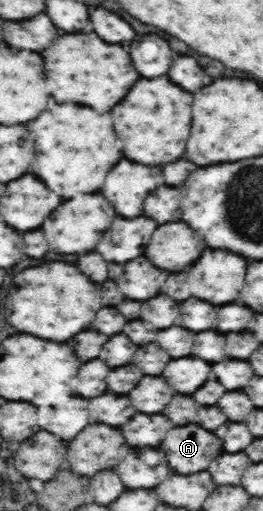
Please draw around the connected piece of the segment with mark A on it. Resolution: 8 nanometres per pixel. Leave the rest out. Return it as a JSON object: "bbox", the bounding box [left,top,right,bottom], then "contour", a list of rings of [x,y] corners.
{"bbox":[160,424,222,474],"contour":[[[194,424],[172,428],[160,448],[166,452],[170,468],[178,474],[206,470],[208,464],[222,454],[222,442],[212,432]]]}

